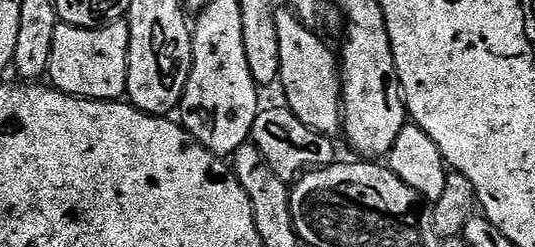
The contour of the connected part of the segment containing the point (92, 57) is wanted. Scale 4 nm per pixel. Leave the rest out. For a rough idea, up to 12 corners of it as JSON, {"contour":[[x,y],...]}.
{"contour":[[129,25],[53,33],[46,78],[78,99],[127,93]]}

